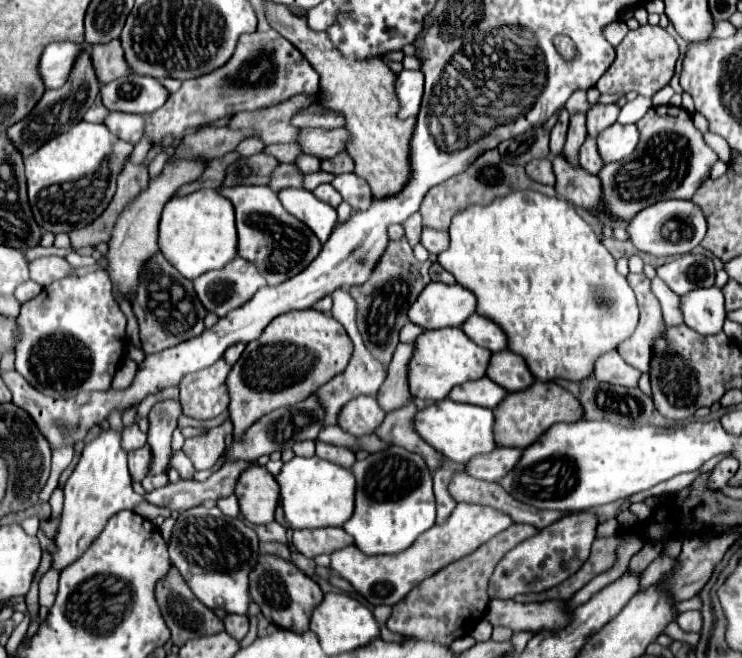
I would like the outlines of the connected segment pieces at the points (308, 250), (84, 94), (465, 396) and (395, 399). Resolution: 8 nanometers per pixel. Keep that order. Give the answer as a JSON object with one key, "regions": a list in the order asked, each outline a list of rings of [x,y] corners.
{"regions":[[[[233,186],[219,188],[219,194],[233,202],[237,222],[237,254],[247,262],[255,264],[259,274],[269,286],[277,286],[299,272],[303,272],[315,256],[321,252],[321,242],[305,224],[289,216],[281,206],[277,194],[269,186]]],[[[85,50],[77,58],[77,64],[75,64],[75,68],[73,68],[67,84],[63,88],[59,88],[59,90],[47,90],[45,96],[37,102],[37,108],[33,108],[33,112],[25,120],[13,124],[5,132],[7,138],[23,154],[23,158],[31,156],[37,148],[41,148],[53,136],[59,136],[59,134],[67,132],[69,128],[73,128],[75,124],[79,124],[83,120],[83,114],[89,110],[89,106],[93,104],[95,96],[99,94],[99,88],[101,88],[101,84],[97,82],[97,76],[95,76],[95,70],[93,70],[89,52]]],[[[487,376],[481,380],[473,380],[467,384],[461,384],[449,392],[449,398],[453,402],[465,402],[465,404],[475,404],[475,406],[485,406],[485,408],[495,408],[503,398],[507,390],[491,382]]],[[[399,344],[393,354],[387,380],[377,392],[377,402],[385,412],[399,410],[413,400],[407,386],[407,364],[411,360],[411,354],[413,354],[413,344]]]]}

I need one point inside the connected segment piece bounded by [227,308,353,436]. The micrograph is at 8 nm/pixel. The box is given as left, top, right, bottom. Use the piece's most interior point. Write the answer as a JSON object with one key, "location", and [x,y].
{"location":[298,351]}

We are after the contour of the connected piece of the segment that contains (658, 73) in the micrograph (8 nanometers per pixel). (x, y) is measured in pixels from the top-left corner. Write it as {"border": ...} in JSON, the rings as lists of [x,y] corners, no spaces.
{"border":[[[639,26],[637,30],[631,30],[619,46],[615,46],[615,60],[595,86],[601,94],[627,94],[635,90],[637,94],[651,98],[659,88],[669,84],[677,58],[679,48],[661,26]]]}

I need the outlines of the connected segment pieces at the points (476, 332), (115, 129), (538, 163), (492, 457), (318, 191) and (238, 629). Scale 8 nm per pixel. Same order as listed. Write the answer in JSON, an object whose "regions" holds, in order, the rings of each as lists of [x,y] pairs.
{"regions":[[[[479,314],[469,316],[469,320],[465,320],[461,330],[475,344],[481,344],[483,348],[489,348],[491,352],[501,352],[507,348],[507,336],[503,334],[503,330],[495,322],[491,322],[489,318],[483,318]]],[[[109,112],[105,126],[121,140],[129,144],[137,144],[141,136],[145,134],[145,120],[137,114],[121,114],[121,112]]],[[[545,158],[545,160],[533,160],[529,166],[525,166],[525,172],[535,182],[549,184],[549,186],[555,184],[555,174],[553,174],[553,166],[551,166],[549,158]]],[[[495,448],[489,454],[473,456],[463,466],[465,466],[465,474],[473,478],[497,482],[501,476],[505,476],[505,472],[509,472],[517,464],[519,458],[521,458],[519,448]]],[[[321,184],[321,186],[317,186],[317,188],[313,190],[313,194],[315,194],[319,200],[331,204],[333,208],[337,208],[337,206],[341,204],[341,194],[337,194],[337,190],[335,190],[331,184]]],[[[229,614],[223,622],[225,622],[227,634],[233,636],[233,638],[245,638],[245,634],[249,632],[249,620],[247,620],[247,616]]]]}

